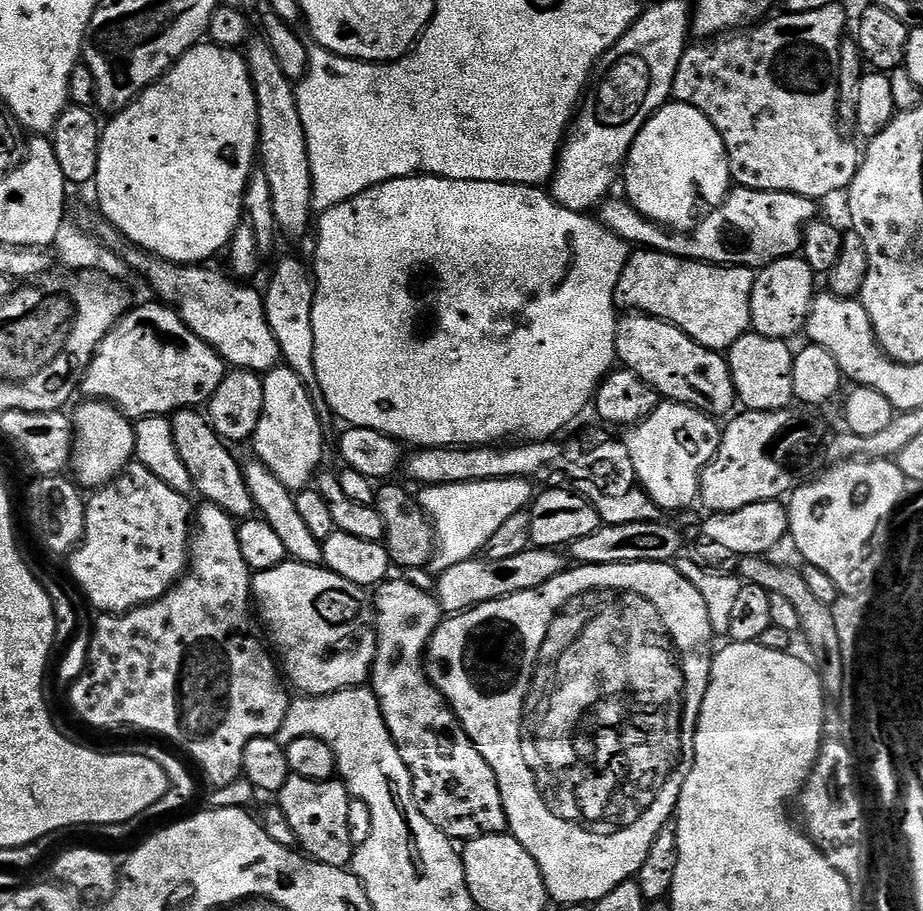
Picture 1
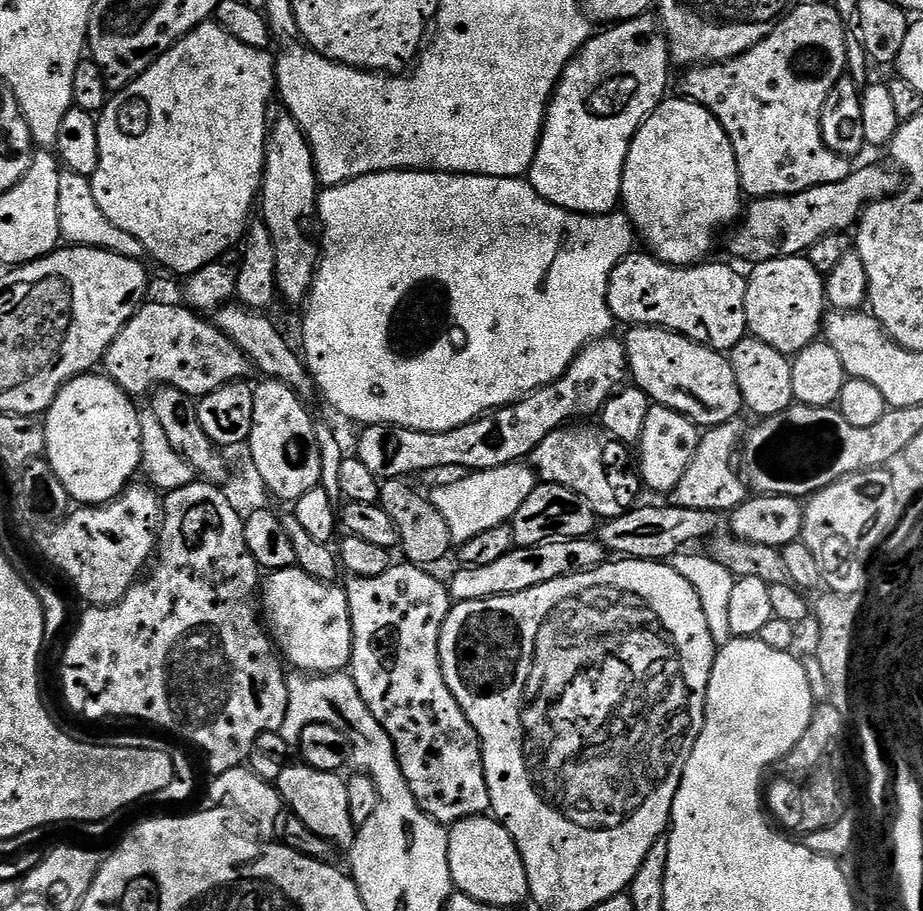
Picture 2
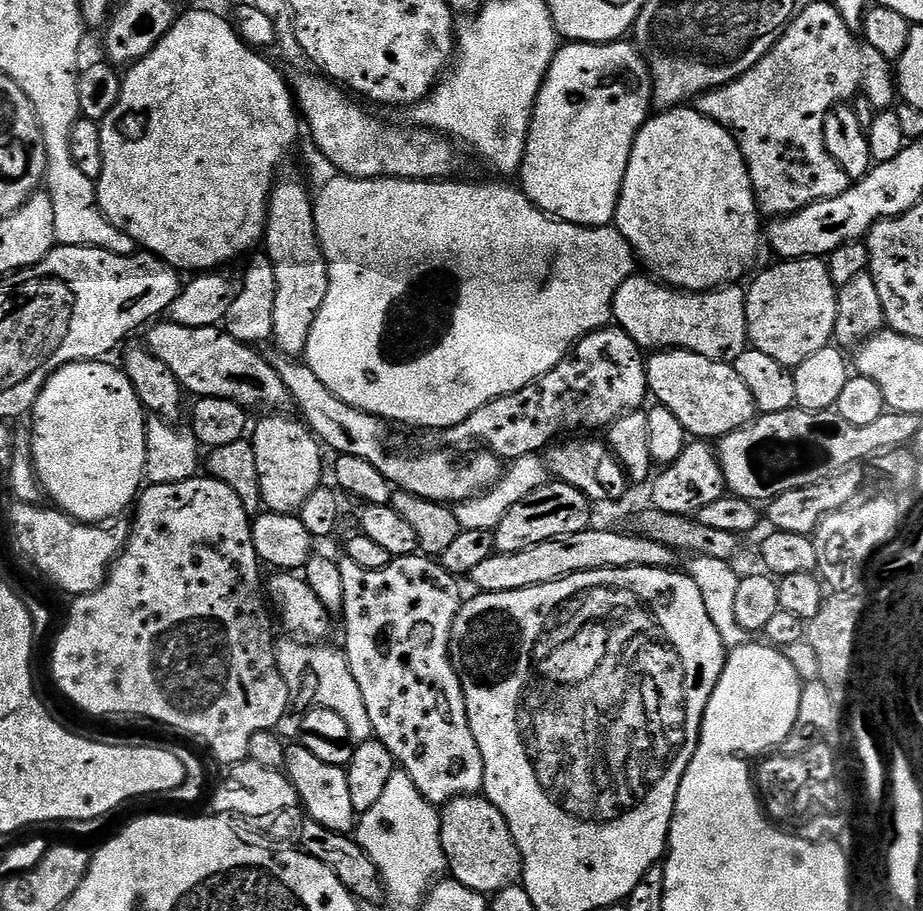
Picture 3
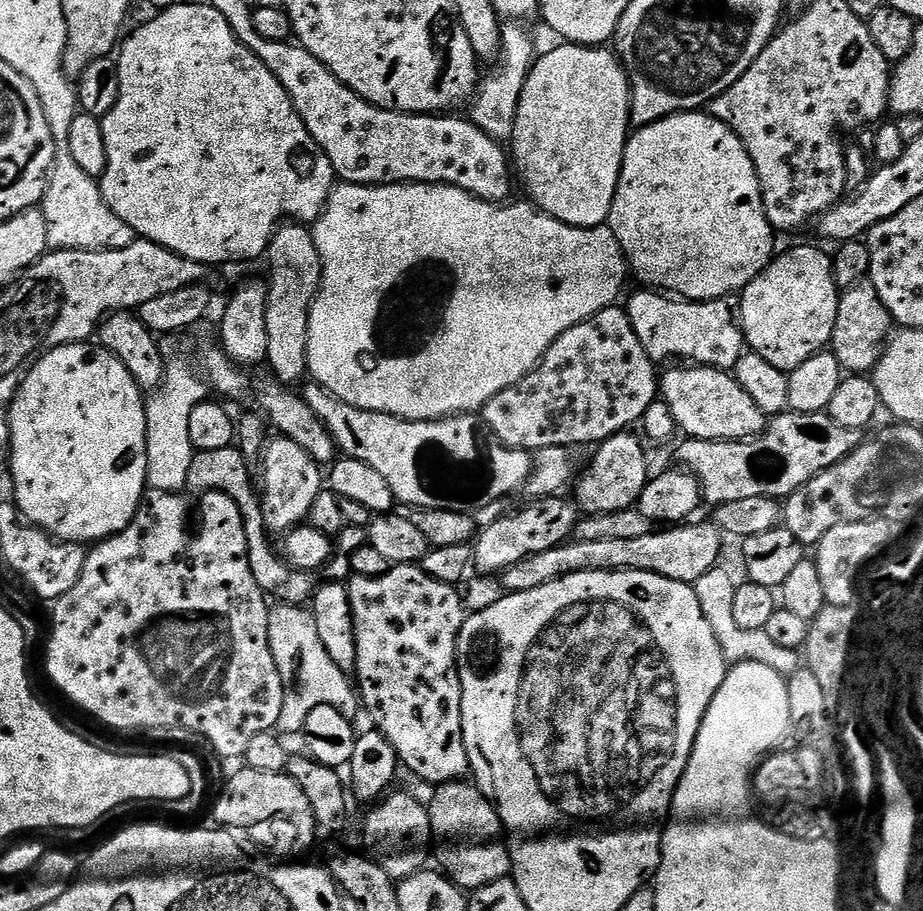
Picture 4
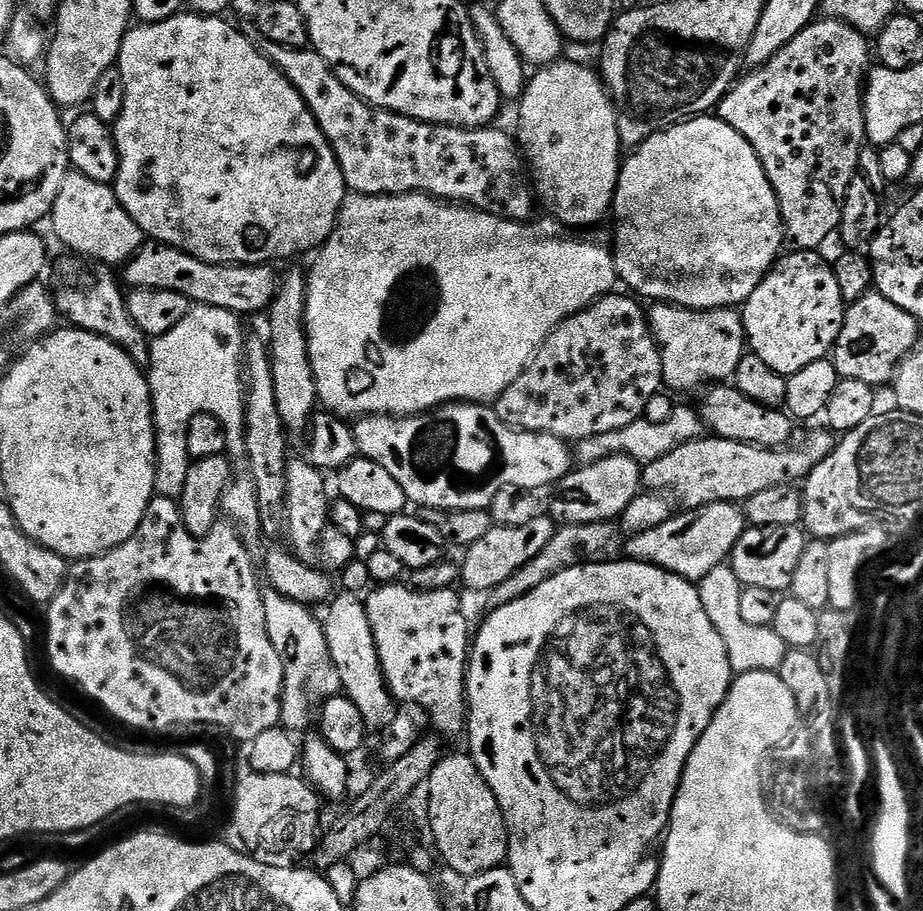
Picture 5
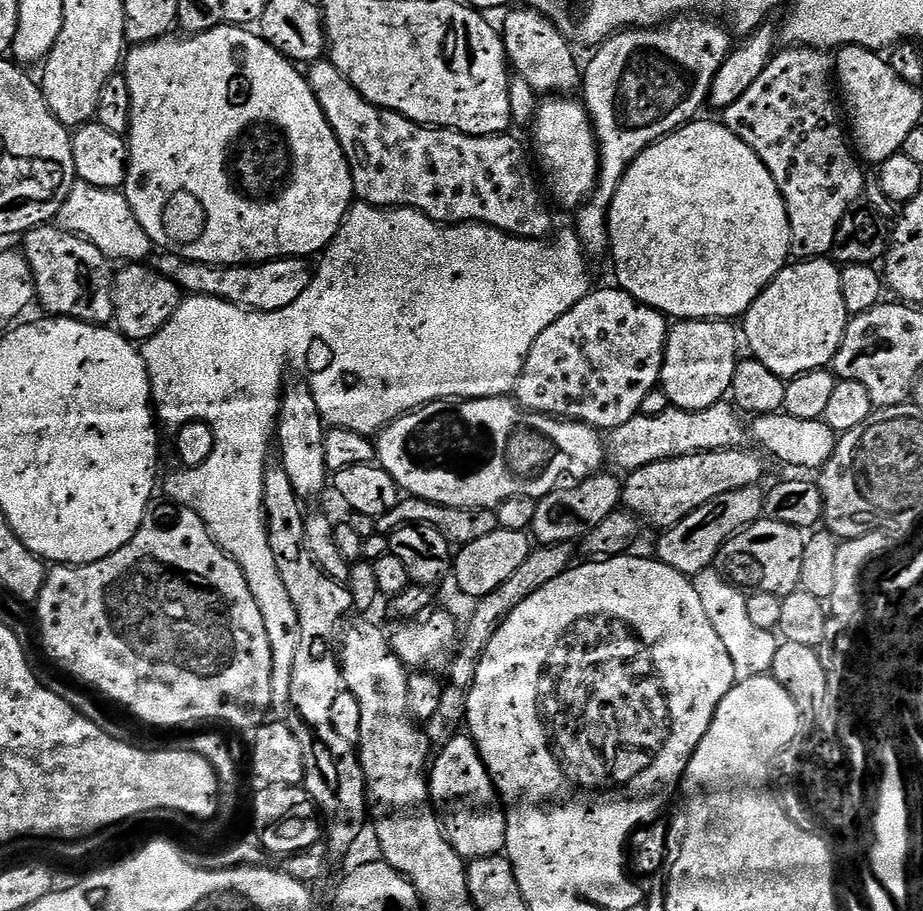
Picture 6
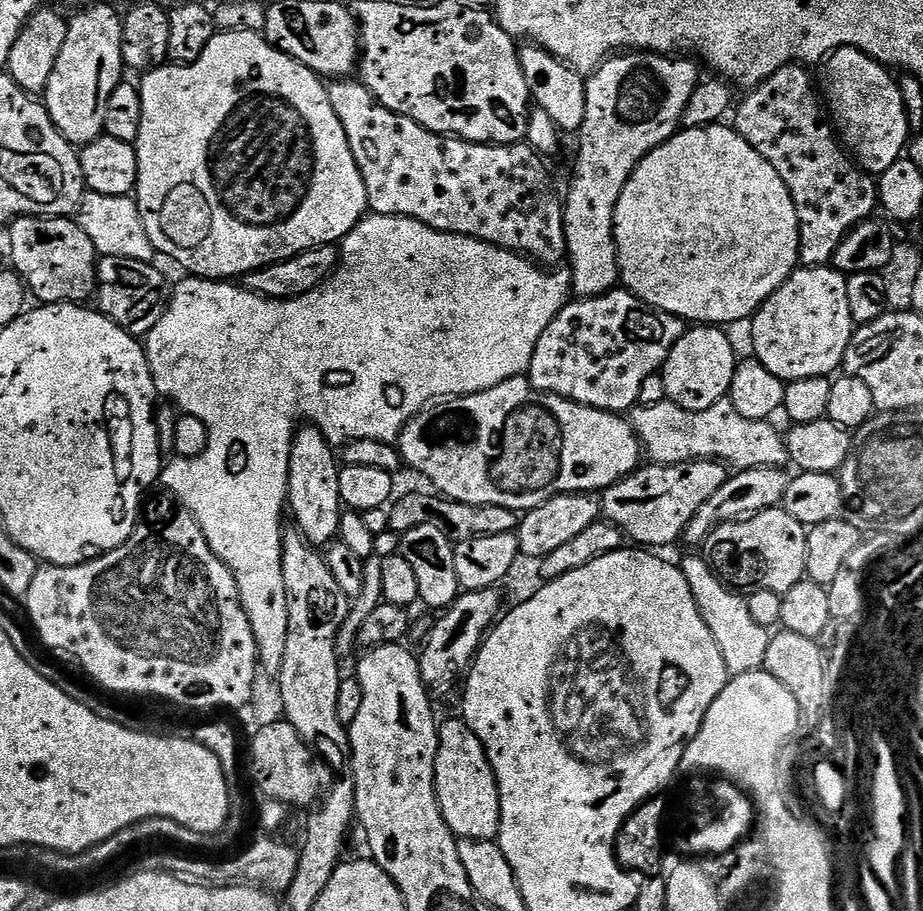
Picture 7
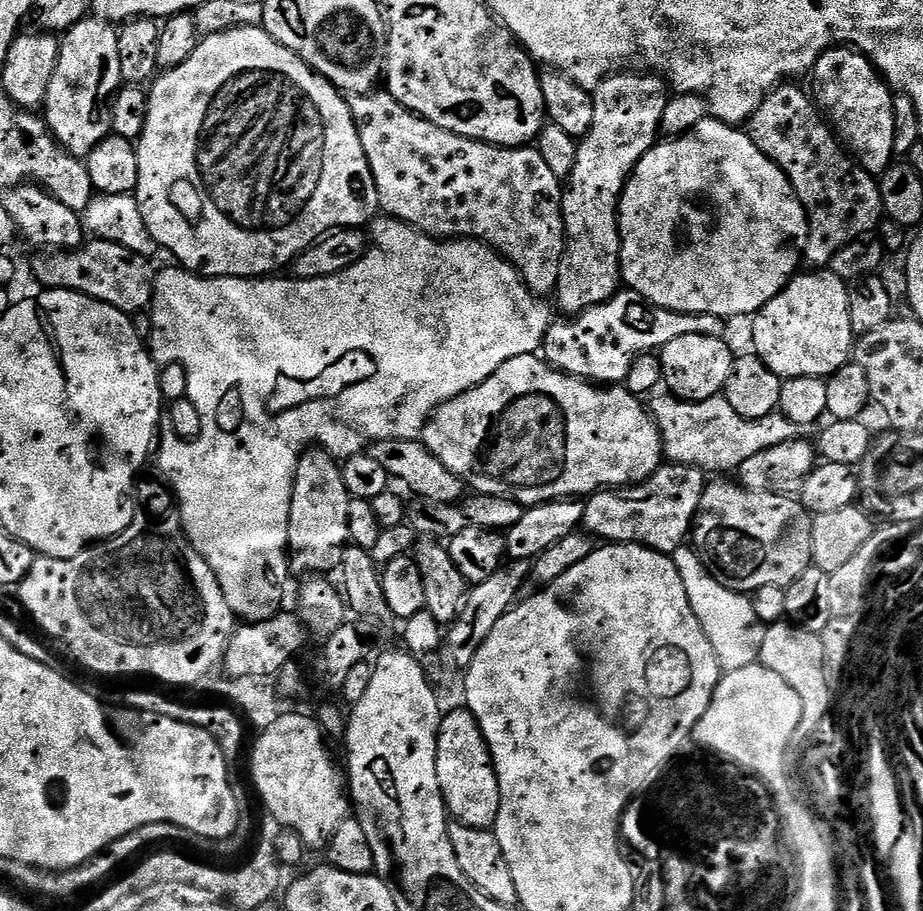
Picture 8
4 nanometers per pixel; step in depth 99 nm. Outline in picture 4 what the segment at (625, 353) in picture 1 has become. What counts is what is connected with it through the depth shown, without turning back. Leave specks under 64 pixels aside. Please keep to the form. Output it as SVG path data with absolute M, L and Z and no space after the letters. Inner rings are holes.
M672 366L658 380L659 395L668 403L677 429L693 440L751 440L766 428L766 417L754 398L742 390L731 371L703 366Z

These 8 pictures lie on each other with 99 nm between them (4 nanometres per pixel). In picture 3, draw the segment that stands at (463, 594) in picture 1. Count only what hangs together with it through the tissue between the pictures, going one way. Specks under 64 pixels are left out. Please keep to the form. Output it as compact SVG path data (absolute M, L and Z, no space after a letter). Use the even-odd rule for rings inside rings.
M593 526L582 534L542 542L521 552L496 552L472 570L470 581L480 592L509 592L603 568L672 568L678 560L672 549L625 532L611 532L608 528Z

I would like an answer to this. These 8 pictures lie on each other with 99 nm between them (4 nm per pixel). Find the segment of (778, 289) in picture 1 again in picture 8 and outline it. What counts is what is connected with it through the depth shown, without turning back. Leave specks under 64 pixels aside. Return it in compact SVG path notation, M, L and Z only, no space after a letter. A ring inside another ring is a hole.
M831 274L808 275L812 276L793 276L751 321L755 355L784 380L830 377L851 357L848 355L852 352L854 333L850 326L849 285Z

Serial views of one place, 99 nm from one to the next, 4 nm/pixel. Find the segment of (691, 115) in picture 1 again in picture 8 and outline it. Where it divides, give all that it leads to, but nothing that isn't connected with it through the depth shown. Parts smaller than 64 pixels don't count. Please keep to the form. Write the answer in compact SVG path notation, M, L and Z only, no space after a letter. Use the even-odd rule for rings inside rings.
M715 118L704 120L702 130L695 134L681 136L680 139L671 139L669 142L660 142L656 147L651 148L638 162L620 199L620 274L623 283L631 291L637 292L640 299L671 312L721 318L748 315L751 317L766 307L786 287L789 280L797 275L799 268L796 267L801 267L807 237L808 216L804 213L802 202L797 198L784 171L773 160L766 158L766 154L762 154L758 146L754 146L751 135L747 131L731 124L721 124Z

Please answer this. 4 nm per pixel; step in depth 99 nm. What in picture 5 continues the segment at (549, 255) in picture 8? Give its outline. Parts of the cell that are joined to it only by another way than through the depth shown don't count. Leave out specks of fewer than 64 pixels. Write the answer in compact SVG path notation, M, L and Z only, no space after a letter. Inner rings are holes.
M265 39L259 41L258 47L261 54L280 69L281 74L294 86L294 90L302 94L310 114L314 114L322 134L326 134L338 158L338 166L349 193L358 196L423 194L475 208L478 212L488 212L503 220L528 222L533 219L533 185L526 175L521 149L511 135L508 137L506 133L499 132L496 126L453 128L451 124L427 124L397 112L387 112L384 108L373 108L368 101L353 94L311 47L287 48Z

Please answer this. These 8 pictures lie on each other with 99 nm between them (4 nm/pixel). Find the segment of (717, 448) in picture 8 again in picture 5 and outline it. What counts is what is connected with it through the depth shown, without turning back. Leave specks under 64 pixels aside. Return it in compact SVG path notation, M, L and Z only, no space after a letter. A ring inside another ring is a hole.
M675 405L666 421L651 423L646 419L639 419L624 427L620 431L610 431L607 434L598 434L591 438L579 440L574 446L574 456L579 465L597 464L610 456L624 455L634 458L641 464L656 461L668 454L671 450L688 441L699 439L704 431L704 424L699 413L692 407Z

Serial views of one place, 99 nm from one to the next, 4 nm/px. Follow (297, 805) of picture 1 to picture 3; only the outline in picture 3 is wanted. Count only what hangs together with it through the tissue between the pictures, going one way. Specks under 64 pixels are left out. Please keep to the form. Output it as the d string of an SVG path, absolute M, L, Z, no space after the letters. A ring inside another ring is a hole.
M292 742L284 750L283 771L298 794L307 819L311 823L340 836L347 837L349 834L355 833L358 814L354 810L354 802L350 799L347 767L322 762L320 758L310 754L300 743Z

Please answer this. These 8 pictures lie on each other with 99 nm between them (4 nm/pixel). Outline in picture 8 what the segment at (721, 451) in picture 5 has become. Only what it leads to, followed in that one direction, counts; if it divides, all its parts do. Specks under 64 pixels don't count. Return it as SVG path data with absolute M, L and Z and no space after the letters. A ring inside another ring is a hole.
M675 463L662 466L642 484L623 490L601 490L587 497L583 531L600 542L641 544L653 552L671 554L685 547L684 539L689 539L693 531L705 487L705 473L695 468Z

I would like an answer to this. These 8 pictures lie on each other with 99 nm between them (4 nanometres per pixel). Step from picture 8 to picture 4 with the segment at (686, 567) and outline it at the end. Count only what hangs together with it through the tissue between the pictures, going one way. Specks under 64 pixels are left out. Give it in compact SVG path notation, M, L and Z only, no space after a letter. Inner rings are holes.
M724 566L712 568L694 585L698 594L698 606L702 606L702 614L706 614L706 622L710 622L710 630L714 630L714 638L718 638L718 646L722 646L722 654L729 665L758 662L762 666L770 666L770 670L778 670L782 677L793 676L802 666L802 656L797 650L786 650L786 646L776 645L770 634L758 630L741 630L734 618L734 594L738 587L735 580Z

